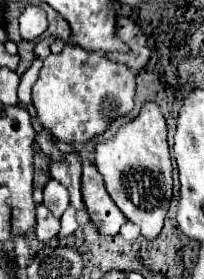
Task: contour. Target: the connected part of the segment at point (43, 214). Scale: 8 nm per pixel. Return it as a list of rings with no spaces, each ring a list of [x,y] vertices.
[[[38,204],[36,206],[36,230],[34,230],[36,238],[40,242],[52,240],[58,234],[58,230],[60,230],[60,220],[52,216],[52,212],[46,206]]]

